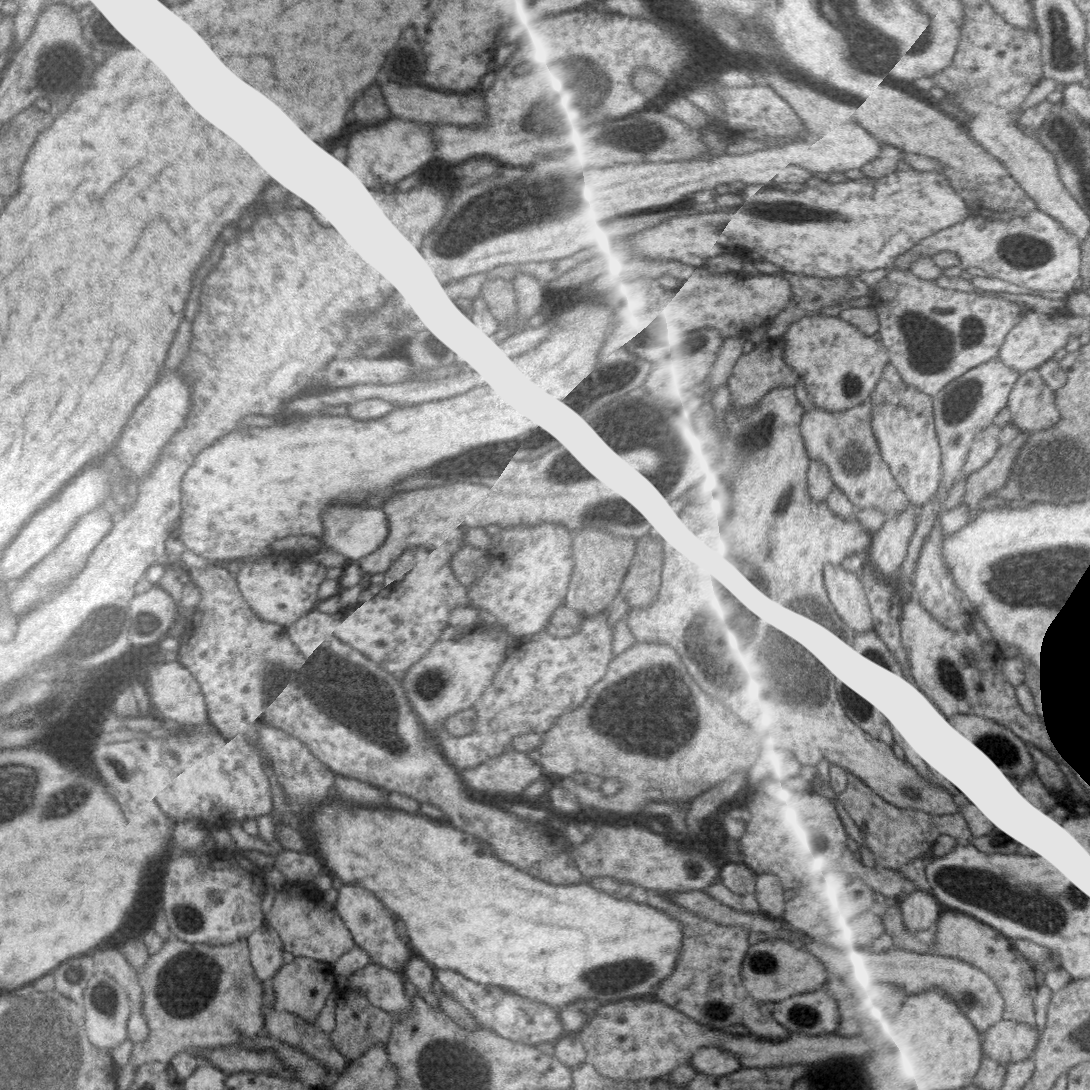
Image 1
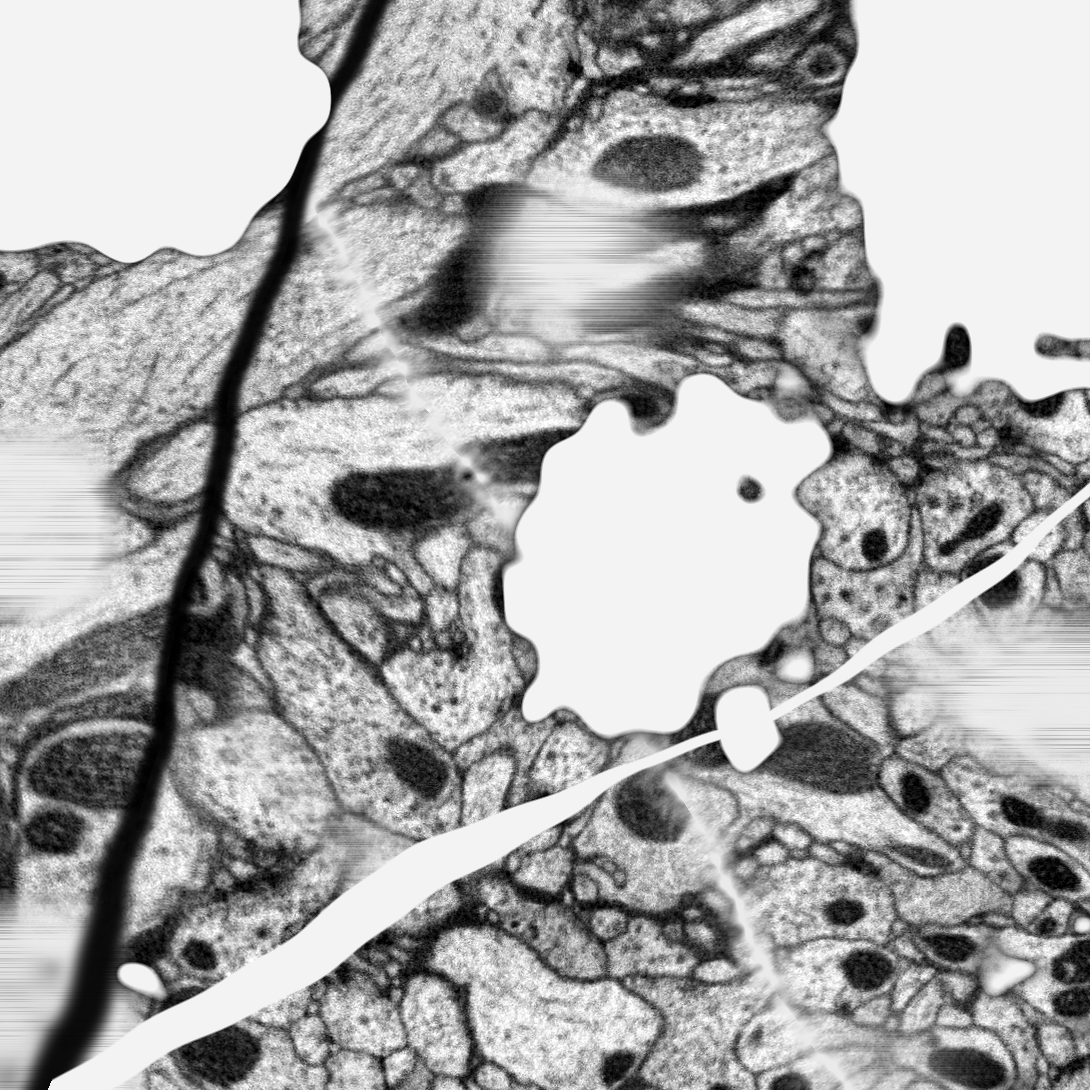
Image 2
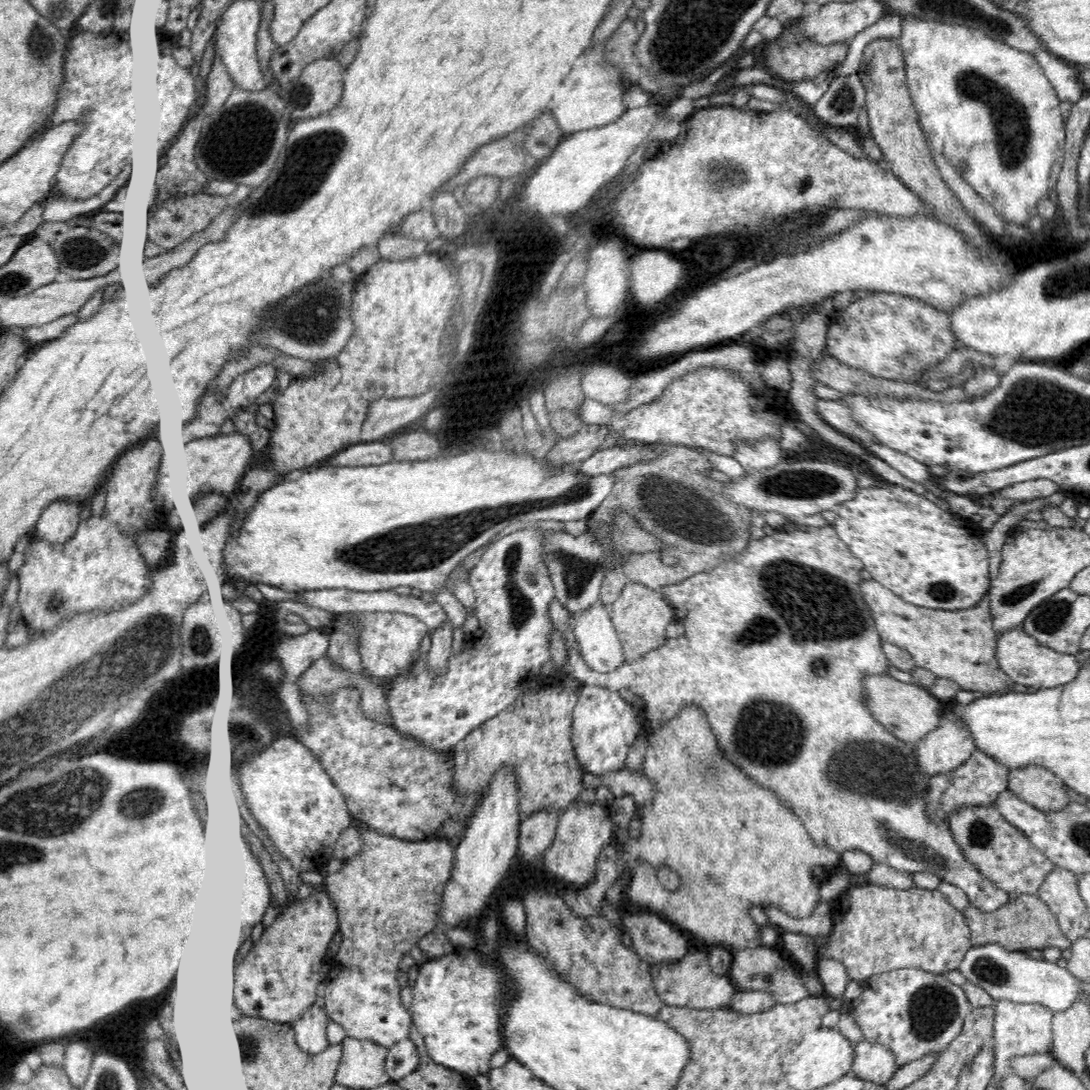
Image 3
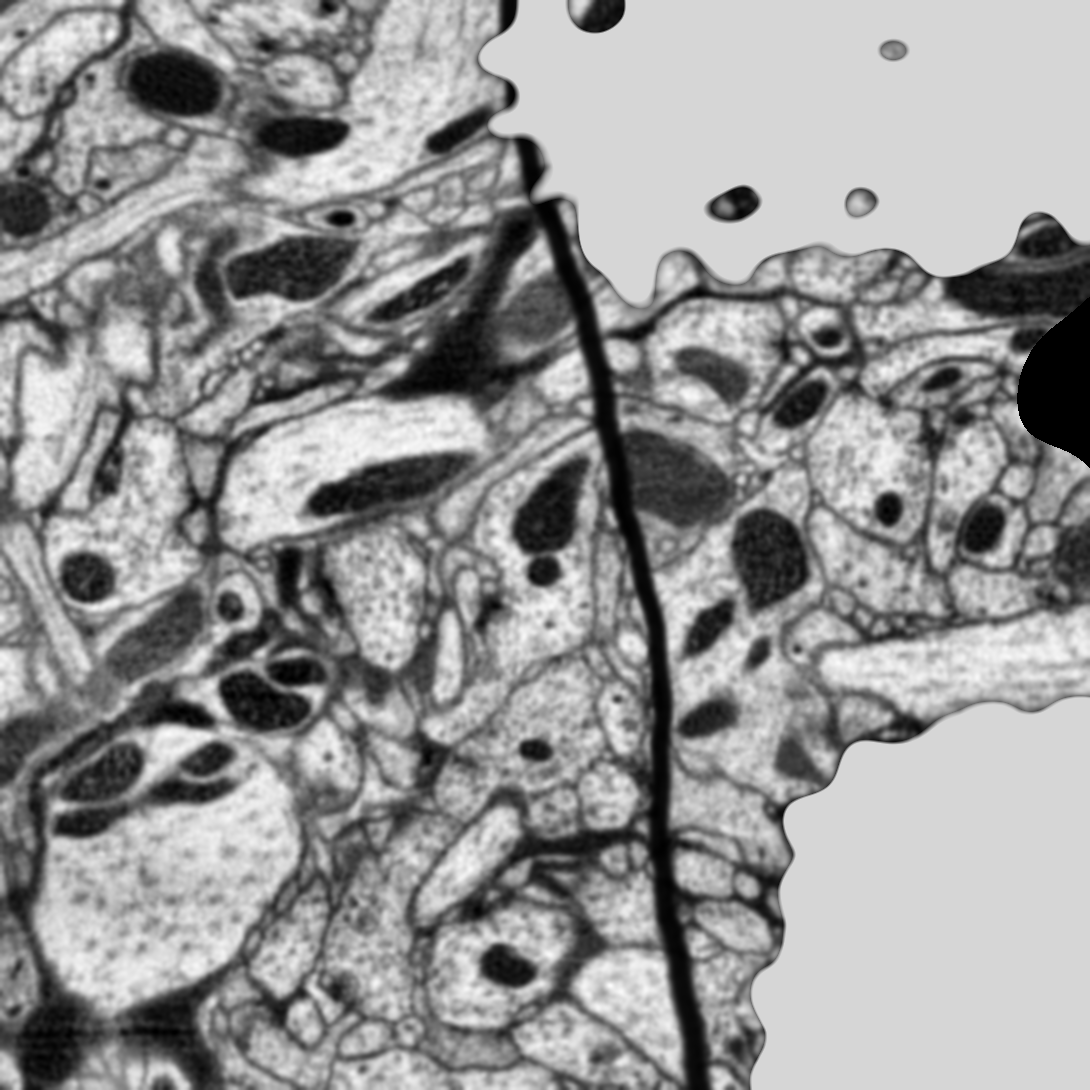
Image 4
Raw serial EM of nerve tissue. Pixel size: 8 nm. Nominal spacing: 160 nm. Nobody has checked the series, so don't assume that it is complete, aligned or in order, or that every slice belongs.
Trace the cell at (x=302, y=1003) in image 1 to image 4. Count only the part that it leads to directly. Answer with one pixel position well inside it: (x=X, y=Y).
(x=371, y=1037)

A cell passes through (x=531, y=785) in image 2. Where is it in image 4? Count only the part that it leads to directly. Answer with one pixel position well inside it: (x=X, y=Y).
(x=622, y=714)

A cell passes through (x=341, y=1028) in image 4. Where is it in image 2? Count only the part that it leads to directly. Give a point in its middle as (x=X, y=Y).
(x=247, y=1065)

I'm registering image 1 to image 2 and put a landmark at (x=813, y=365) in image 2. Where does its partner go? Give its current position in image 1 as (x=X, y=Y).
(x=769, y=247)

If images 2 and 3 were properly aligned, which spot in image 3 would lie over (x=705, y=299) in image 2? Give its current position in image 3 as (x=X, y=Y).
(x=739, y=341)

